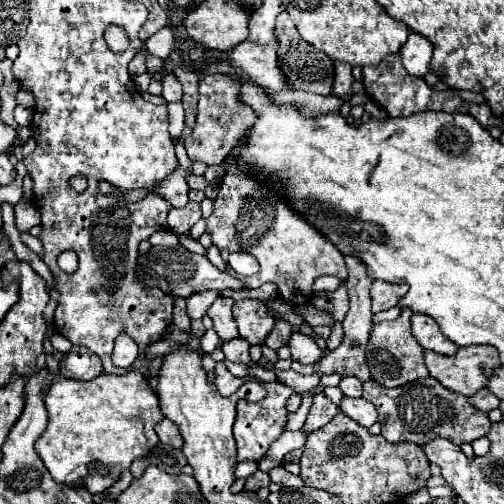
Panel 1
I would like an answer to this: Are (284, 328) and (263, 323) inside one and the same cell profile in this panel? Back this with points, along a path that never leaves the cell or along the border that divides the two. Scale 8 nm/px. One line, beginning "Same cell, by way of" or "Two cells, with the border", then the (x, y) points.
Two cells, with the border (264, 343), (264, 341), (270, 336), (272, 329), (274, 329), (275, 320)

